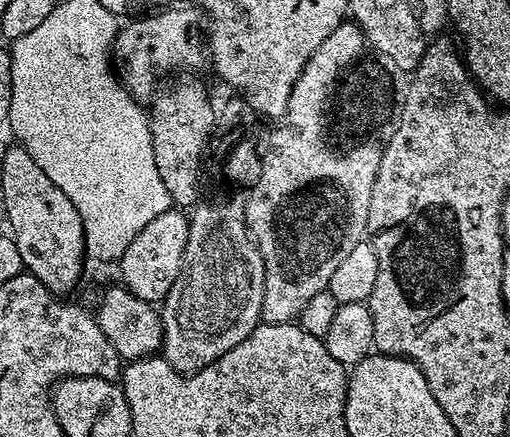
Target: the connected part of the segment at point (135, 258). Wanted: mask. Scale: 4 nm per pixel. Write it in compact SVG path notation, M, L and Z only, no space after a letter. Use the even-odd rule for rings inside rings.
M171 209L160 213L160 217L152 217L152 221L144 225L142 234L136 236L132 245L124 249L121 259L117 260L116 267L122 270L121 286L146 303L157 304L165 299L178 276L180 228L184 223L184 215L182 219L181 214L183 215L181 210ZM178 226L180 226L179 231Z

